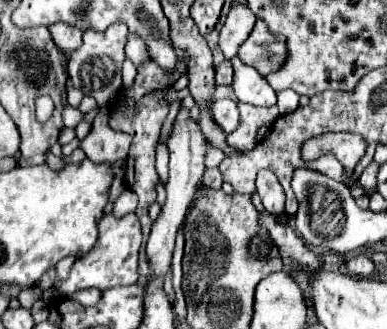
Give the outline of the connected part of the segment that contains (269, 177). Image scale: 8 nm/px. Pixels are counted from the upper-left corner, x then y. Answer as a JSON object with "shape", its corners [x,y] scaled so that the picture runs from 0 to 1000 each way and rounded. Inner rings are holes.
{"shape":[[[674,520],[664,532],[664,587],[674,593],[690,647],[716,647],[716,653],[736,647],[736,581],[721,562],[711,526]]]}

